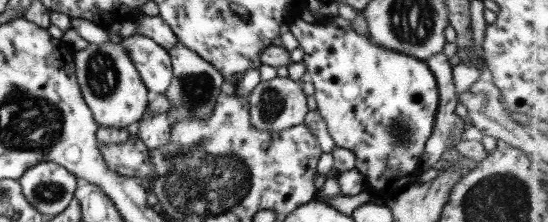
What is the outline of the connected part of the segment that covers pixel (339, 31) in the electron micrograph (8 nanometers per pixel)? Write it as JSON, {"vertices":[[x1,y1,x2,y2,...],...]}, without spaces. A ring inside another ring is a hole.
{"vertices":[[340,16,315,23,298,18,288,29,304,49,302,62,315,87,316,110,326,121,335,145,349,149,356,156,355,169,367,178,367,187,388,199,417,183,425,143,432,133,439,106,439,89,429,65,413,55,378,46,370,35,358,35,352,21]]}

